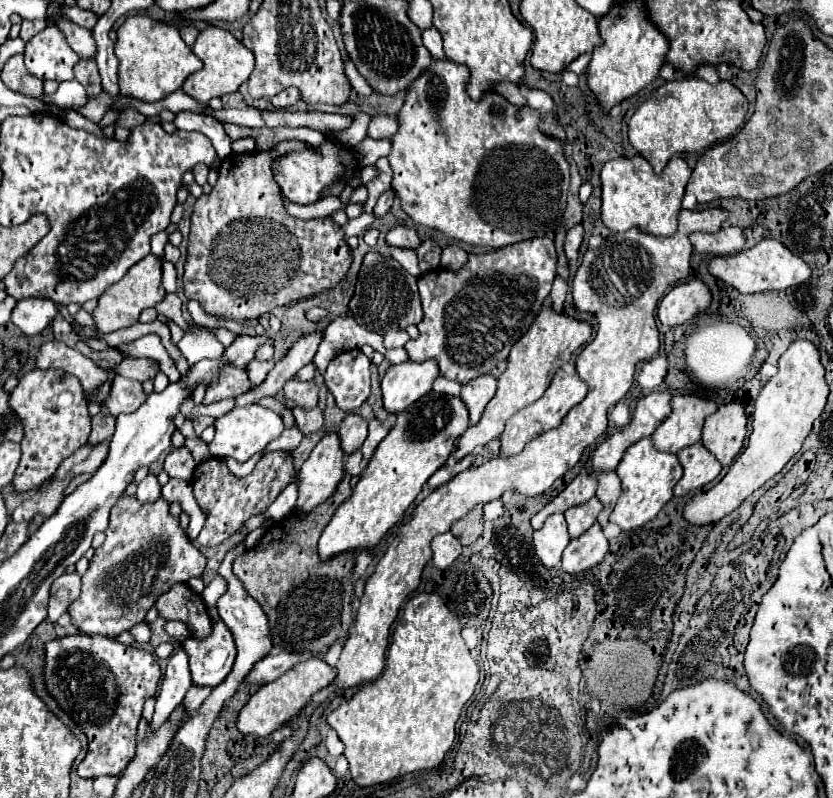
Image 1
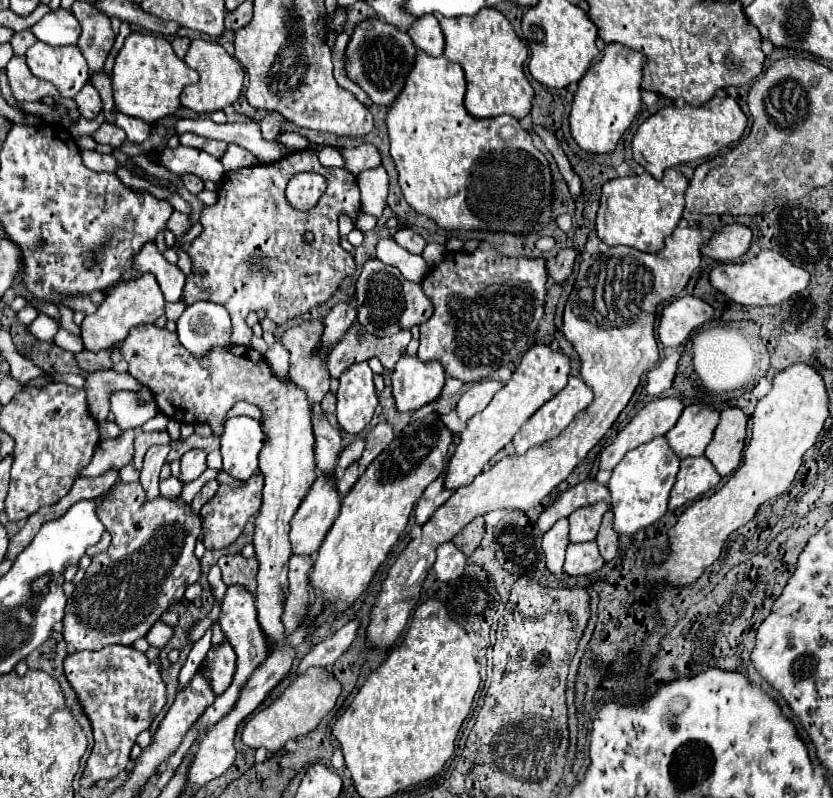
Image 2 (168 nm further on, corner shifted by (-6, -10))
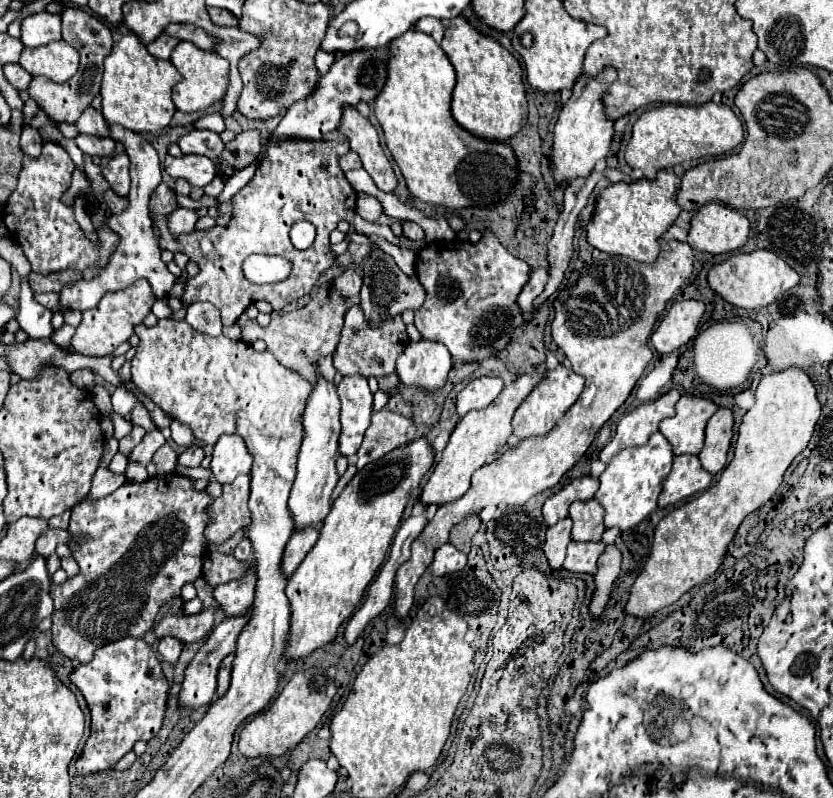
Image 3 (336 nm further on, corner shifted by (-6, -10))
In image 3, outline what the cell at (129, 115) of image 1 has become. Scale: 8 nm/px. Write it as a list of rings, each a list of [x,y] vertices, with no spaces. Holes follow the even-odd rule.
[[[79,133],[75,137],[75,143],[77,147],[83,151],[83,153],[89,153],[89,155],[111,155],[115,151],[115,141],[113,137],[89,137],[89,135],[83,135]]]

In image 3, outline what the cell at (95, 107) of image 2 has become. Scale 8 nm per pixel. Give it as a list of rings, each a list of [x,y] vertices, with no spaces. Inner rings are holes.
[[[87,107],[87,109],[81,113],[81,117],[79,117],[79,121],[77,121],[75,125],[77,125],[79,133],[87,133],[87,135],[99,135],[99,137],[109,135],[107,123],[105,123],[105,119],[103,119],[101,111],[97,111],[95,107]]]

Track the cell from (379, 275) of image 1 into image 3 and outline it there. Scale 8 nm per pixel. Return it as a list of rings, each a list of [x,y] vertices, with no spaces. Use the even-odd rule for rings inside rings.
[[[375,249],[369,255],[369,261],[365,263],[365,271],[363,271],[363,287],[361,287],[361,309],[365,313],[365,321],[371,327],[379,327],[383,321],[401,315],[403,311],[411,309],[417,311],[423,303],[425,303],[425,289],[421,287],[417,277],[409,277],[405,275],[397,263],[383,251]]]

